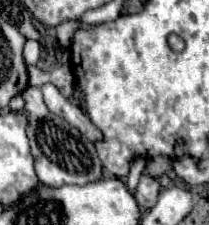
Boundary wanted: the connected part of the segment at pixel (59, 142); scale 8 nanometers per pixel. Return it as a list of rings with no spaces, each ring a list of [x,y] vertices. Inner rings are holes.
[[[28,87],[22,93],[26,101],[26,117],[28,117],[28,139],[30,139],[30,149],[34,157],[34,169],[40,179],[40,183],[60,187],[66,183],[72,185],[86,185],[90,181],[96,181],[102,177],[102,161],[96,153],[96,147],[92,141],[86,141],[78,129],[74,129],[68,121],[62,121],[56,113],[50,113],[46,109],[46,103],[42,99],[42,93],[38,87]]]

